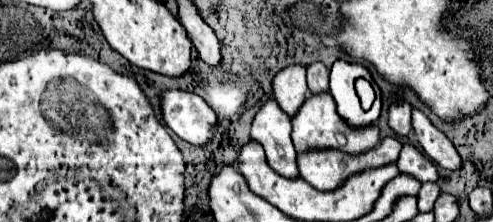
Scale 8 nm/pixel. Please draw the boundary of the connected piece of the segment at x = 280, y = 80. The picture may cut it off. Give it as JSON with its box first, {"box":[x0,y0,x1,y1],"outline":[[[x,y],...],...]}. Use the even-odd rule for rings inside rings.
{"box":[272,63,308,117],"outline":[[[294,63],[280,69],[272,79],[272,87],[278,105],[292,117],[308,97],[306,67]]]}

